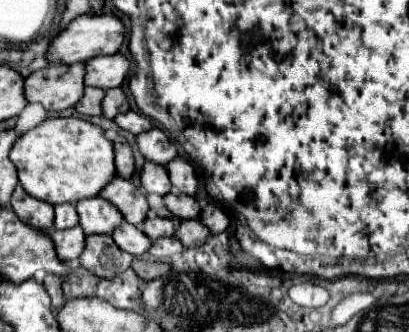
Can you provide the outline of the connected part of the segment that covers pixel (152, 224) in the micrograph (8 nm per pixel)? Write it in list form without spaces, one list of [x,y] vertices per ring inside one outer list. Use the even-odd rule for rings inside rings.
[[[152,214],[144,220],[142,224],[142,230],[144,234],[150,238],[150,240],[156,240],[160,236],[172,236],[172,232],[176,230],[176,222],[172,218],[160,218],[160,216],[154,216]]]

